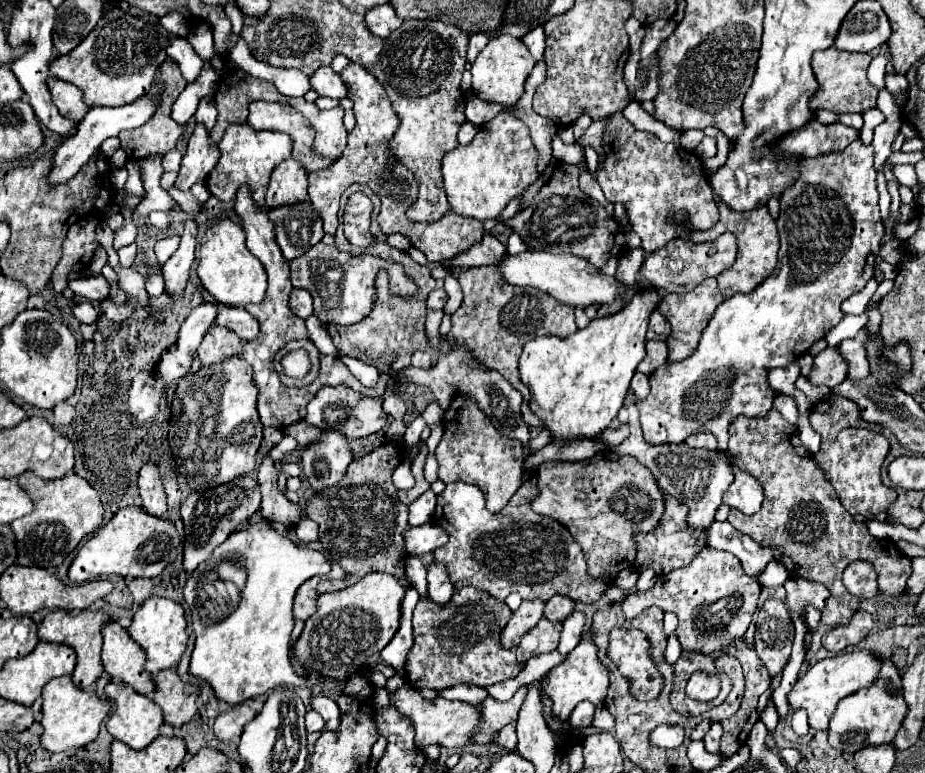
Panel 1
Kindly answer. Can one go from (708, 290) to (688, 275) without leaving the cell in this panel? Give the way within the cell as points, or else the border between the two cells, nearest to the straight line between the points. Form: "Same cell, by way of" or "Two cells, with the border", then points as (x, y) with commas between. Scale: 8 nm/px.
Two cells, with the border (662, 292), (691, 292), (705, 279), (716, 277)

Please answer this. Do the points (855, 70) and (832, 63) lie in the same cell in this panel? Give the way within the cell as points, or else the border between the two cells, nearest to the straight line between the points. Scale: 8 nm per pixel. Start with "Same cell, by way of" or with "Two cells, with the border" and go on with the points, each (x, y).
Same cell, by way of (844, 65)

